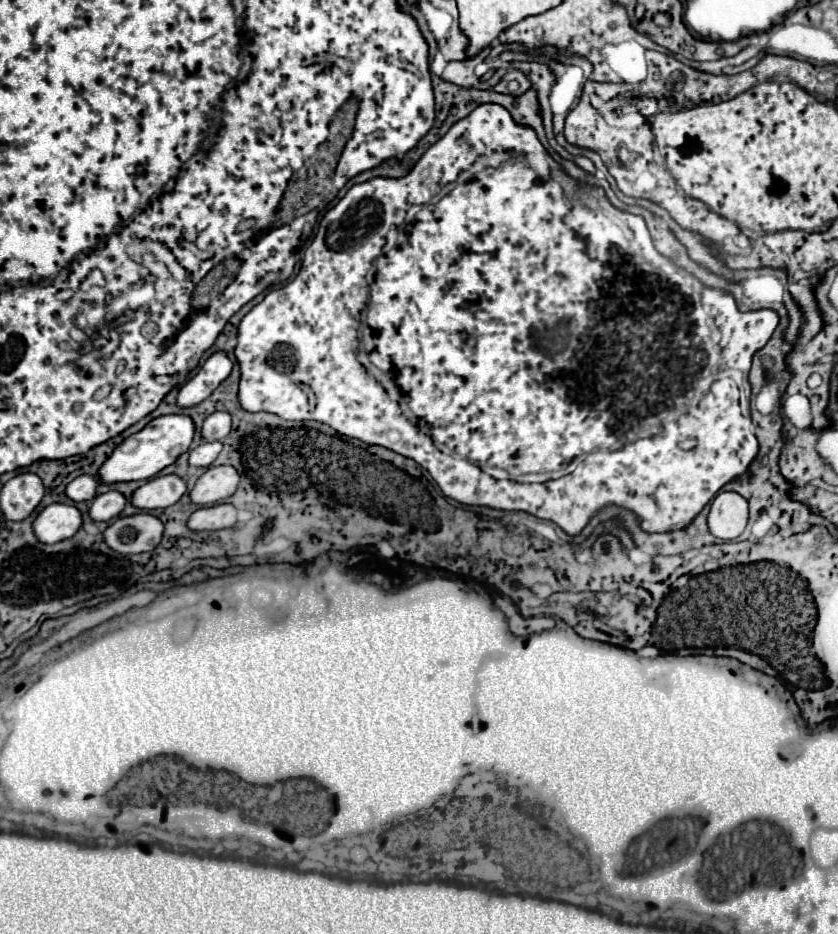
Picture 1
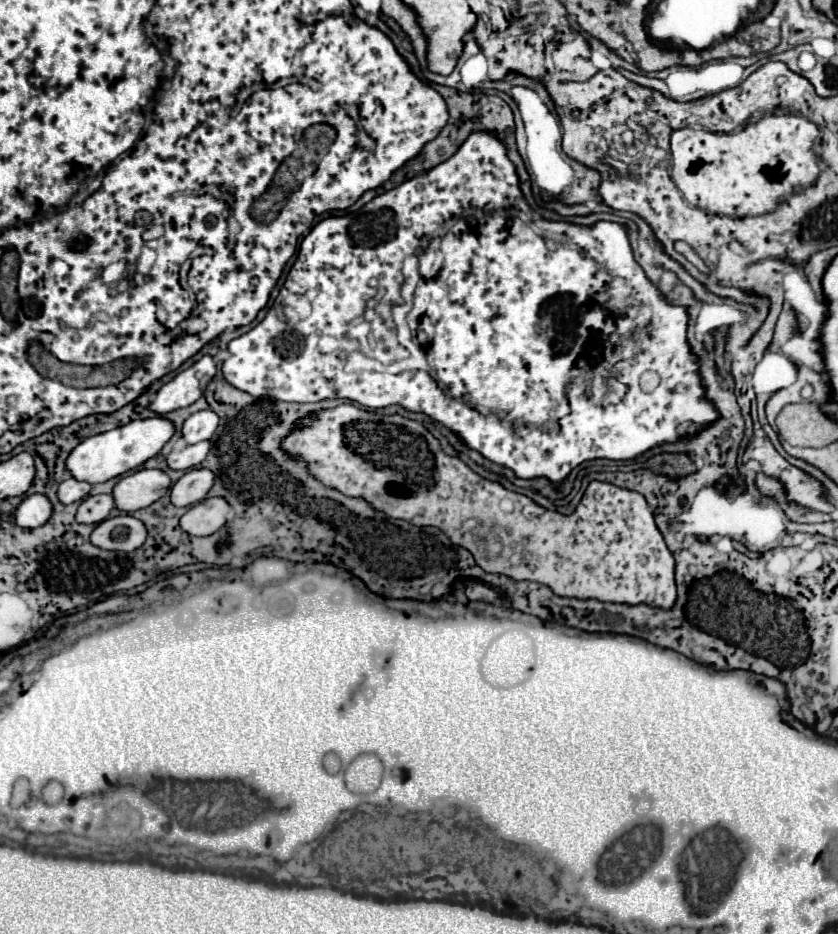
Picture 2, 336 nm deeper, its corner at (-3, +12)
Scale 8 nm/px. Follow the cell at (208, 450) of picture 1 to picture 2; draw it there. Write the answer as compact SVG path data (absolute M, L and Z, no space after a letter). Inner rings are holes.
M198 442L198 444L186 446L184 450L170 452L170 456L166 458L166 462L168 462L168 466L172 470L190 470L190 468L198 466L206 458L208 450L210 450L208 442Z

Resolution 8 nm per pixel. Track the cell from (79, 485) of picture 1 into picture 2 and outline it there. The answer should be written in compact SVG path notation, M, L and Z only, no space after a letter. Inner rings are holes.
M66 478L58 488L58 500L62 504L80 502L82 498L88 496L88 492L90 492L90 484L88 482L78 482L74 478Z

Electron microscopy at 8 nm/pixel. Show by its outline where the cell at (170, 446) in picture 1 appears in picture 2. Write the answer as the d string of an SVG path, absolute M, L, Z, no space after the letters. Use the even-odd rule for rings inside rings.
M154 416L154 418L146 418L146 420L132 420L124 426L118 426L114 430L108 430L108 432L102 432L102 434L96 434L96 436L82 440L68 454L66 470L76 480L84 480L90 484L106 482L110 478L122 476L124 472L128 472L132 468L138 468L148 458L156 456L162 450L162 446L170 440L172 434L174 434L174 424L166 418Z

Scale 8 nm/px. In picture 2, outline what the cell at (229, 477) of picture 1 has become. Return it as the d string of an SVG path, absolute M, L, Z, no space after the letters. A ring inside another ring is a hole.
M206 468L188 470L170 490L170 502L174 506L192 506L206 498L214 484L214 474Z

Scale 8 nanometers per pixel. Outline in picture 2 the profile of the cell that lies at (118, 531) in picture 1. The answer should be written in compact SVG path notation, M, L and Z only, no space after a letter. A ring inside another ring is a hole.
M116 516L110 520L100 522L90 542L102 550L116 550L116 552L132 552L140 548L146 540L146 526L134 516Z

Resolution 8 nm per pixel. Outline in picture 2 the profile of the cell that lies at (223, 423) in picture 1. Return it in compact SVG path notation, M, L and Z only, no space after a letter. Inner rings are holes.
M212 410L194 412L192 416L186 418L186 422L182 426L182 438L186 440L186 444L210 440L216 426L218 426L218 416Z

